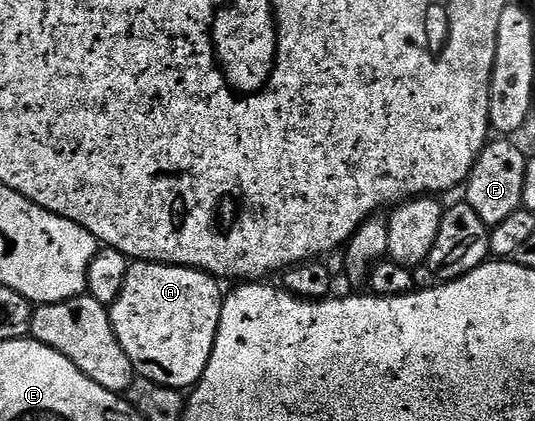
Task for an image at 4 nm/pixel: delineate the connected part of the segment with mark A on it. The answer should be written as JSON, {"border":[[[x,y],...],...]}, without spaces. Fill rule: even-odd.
{"border":[[[131,261],[128,268],[128,276],[124,276],[124,288],[113,306],[109,307],[109,312],[110,323],[116,332],[116,340],[120,340],[120,348],[124,348],[128,360],[132,360],[137,377],[147,378],[156,384],[164,384],[168,388],[176,388],[183,392],[189,391],[198,385],[199,380],[204,376],[204,368],[208,368],[208,360],[212,356],[212,348],[214,347],[216,332],[220,324],[220,312],[222,311],[222,300],[224,297],[222,286],[223,283],[219,279],[215,278],[213,274],[206,273],[205,270],[188,268],[187,266],[173,266],[172,264],[164,264],[163,262]]]}

